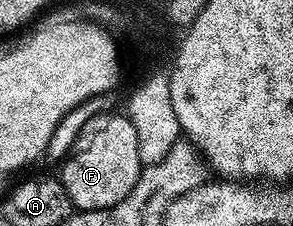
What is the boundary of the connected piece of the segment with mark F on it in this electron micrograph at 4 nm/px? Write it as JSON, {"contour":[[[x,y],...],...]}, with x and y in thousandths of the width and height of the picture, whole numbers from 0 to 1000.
{"contour":[[[406,509],[372,522],[300,615],[297,646],[263,664],[218,721],[208,796],[259,929],[369,925],[413,898],[413,881],[454,845],[454,810],[468,810],[488,735],[481,668],[468,668],[468,575],[430,509]]]}

